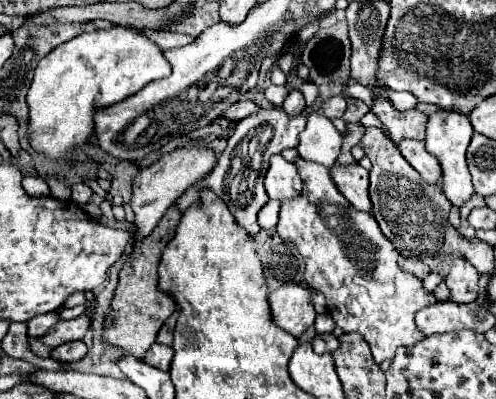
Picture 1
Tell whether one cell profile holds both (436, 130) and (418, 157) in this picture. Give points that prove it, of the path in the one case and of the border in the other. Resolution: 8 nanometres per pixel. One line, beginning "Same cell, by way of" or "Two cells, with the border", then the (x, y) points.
Two cells, with the border (424, 141), (427, 147), (427, 152), (430, 152), (439, 163), (441, 173), (440, 185)

